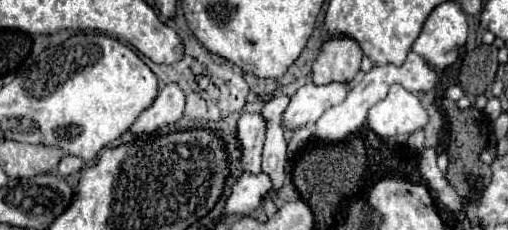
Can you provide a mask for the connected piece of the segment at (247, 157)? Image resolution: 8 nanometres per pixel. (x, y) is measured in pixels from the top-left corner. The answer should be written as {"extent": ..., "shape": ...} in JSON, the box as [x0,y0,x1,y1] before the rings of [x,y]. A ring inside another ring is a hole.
{"extent":[237,112,265,174],"shape":[[[259,112],[241,114],[237,120],[237,140],[241,144],[241,166],[253,174],[261,172],[261,150],[265,138],[265,120]]]}

